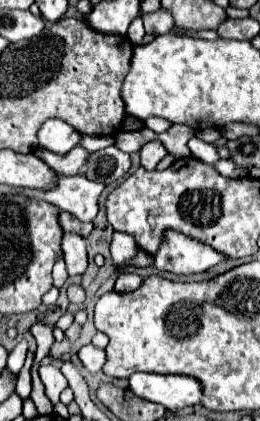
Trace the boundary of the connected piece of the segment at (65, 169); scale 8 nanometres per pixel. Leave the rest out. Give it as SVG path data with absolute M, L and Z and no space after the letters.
M75 146L71 152L67 154L55 154L55 152L49 152L45 150L43 152L43 162L53 170L53 172L61 172L61 174L77 174L87 158L89 158L89 150L85 150L83 146Z

